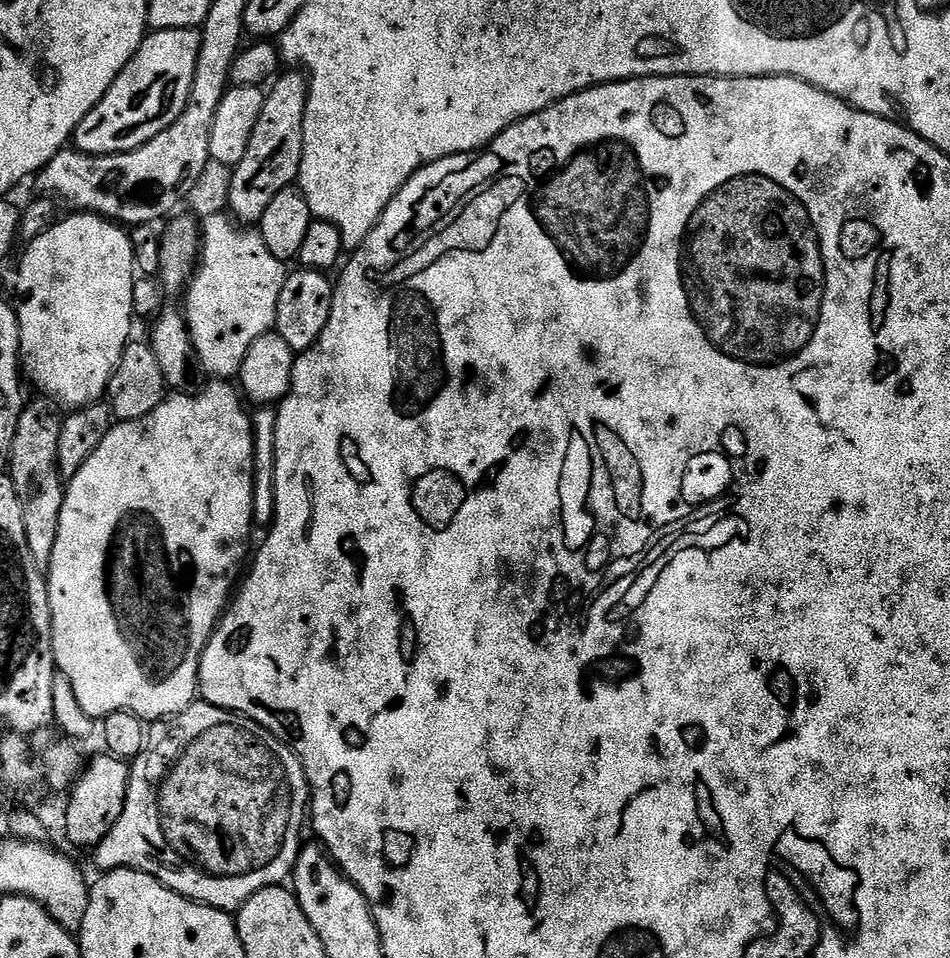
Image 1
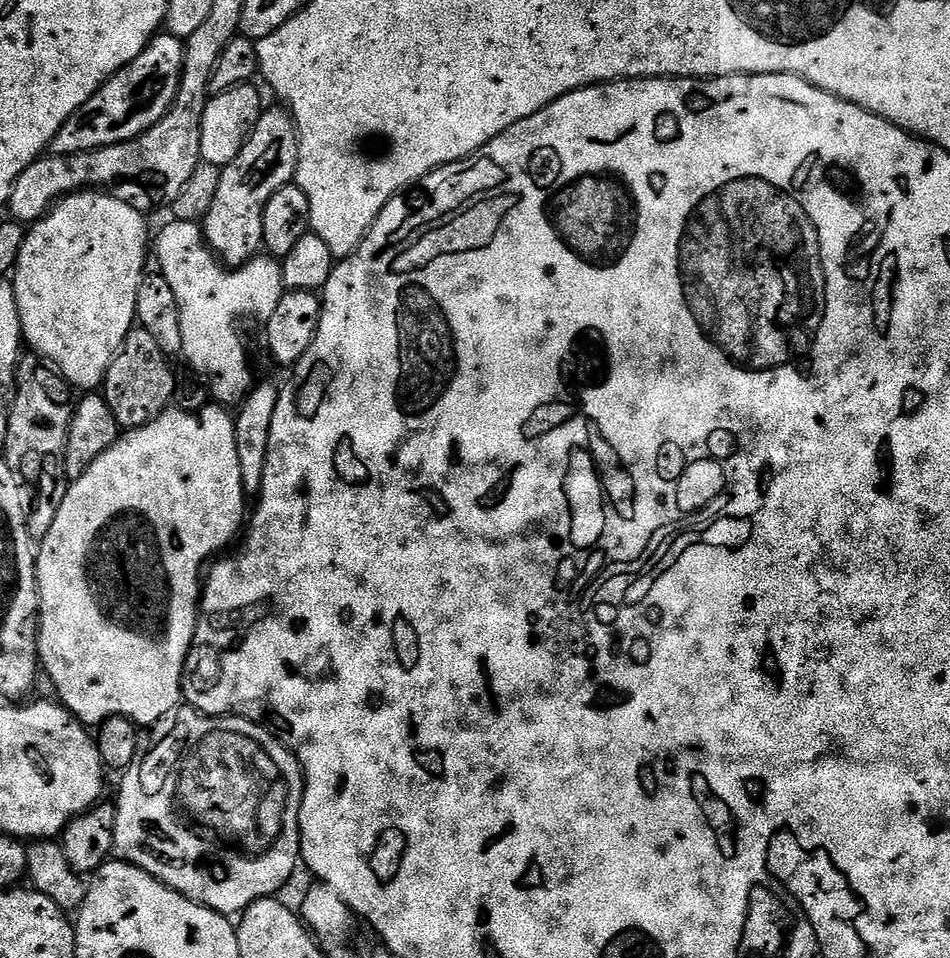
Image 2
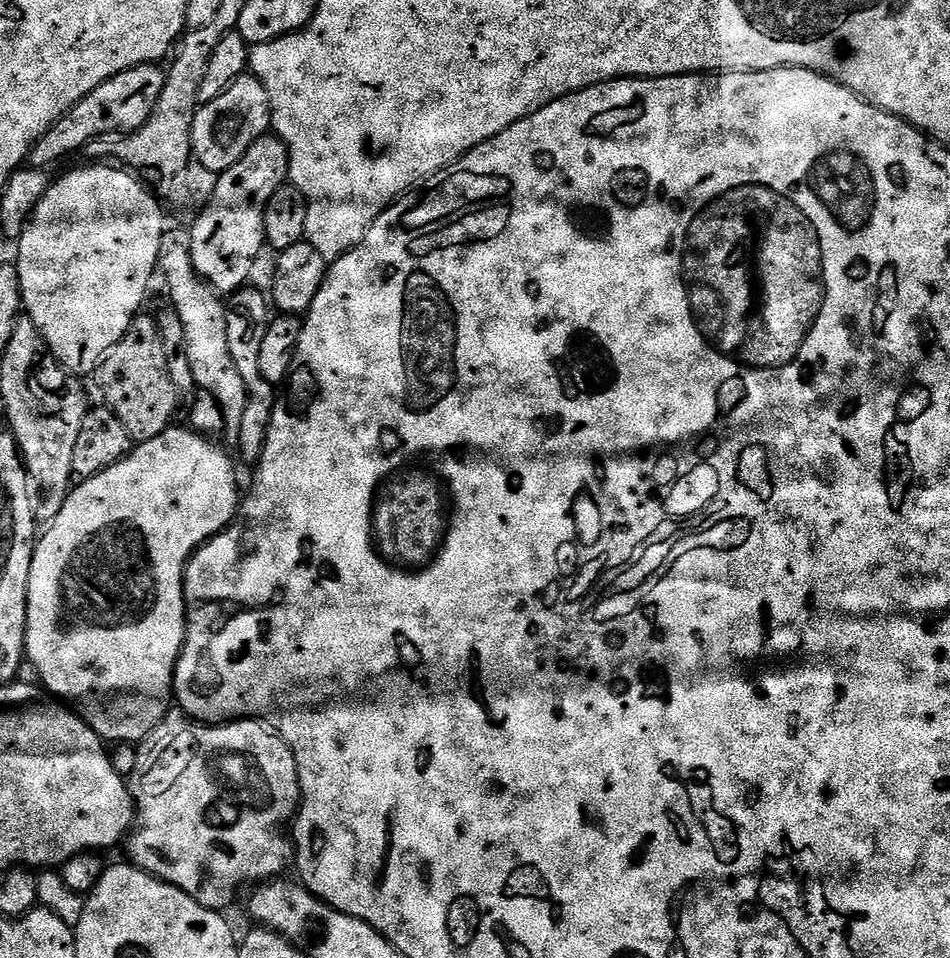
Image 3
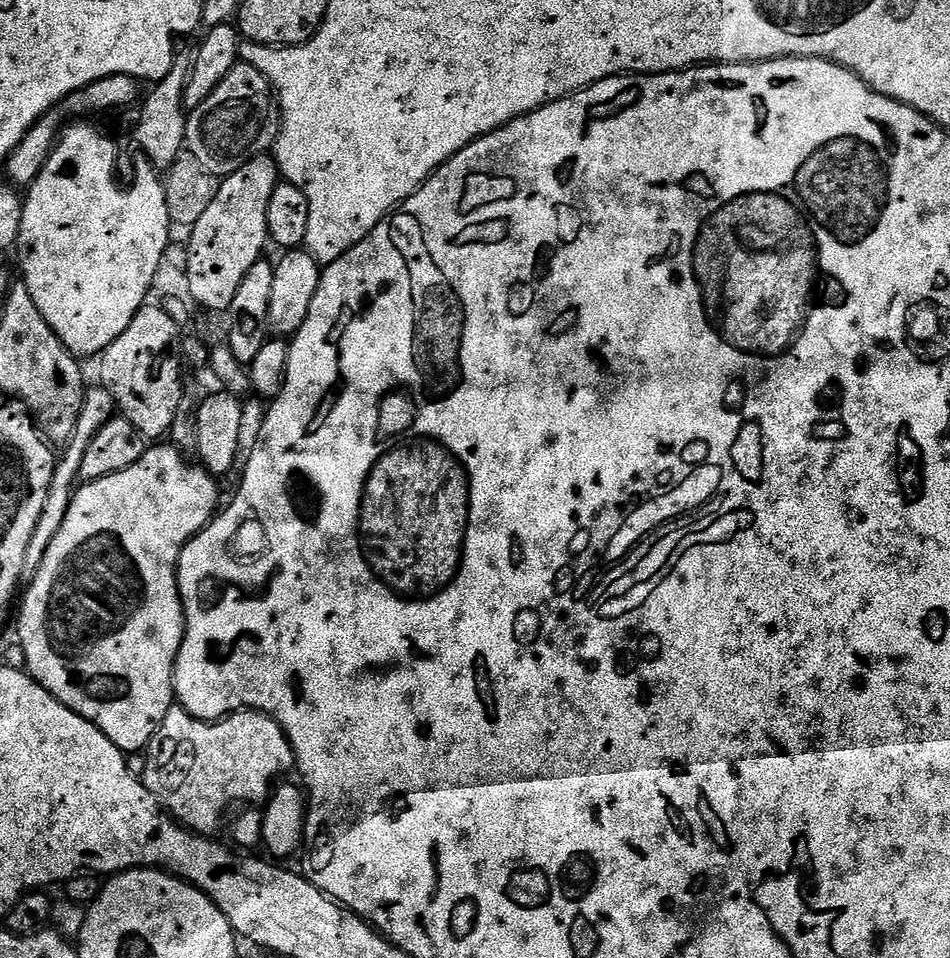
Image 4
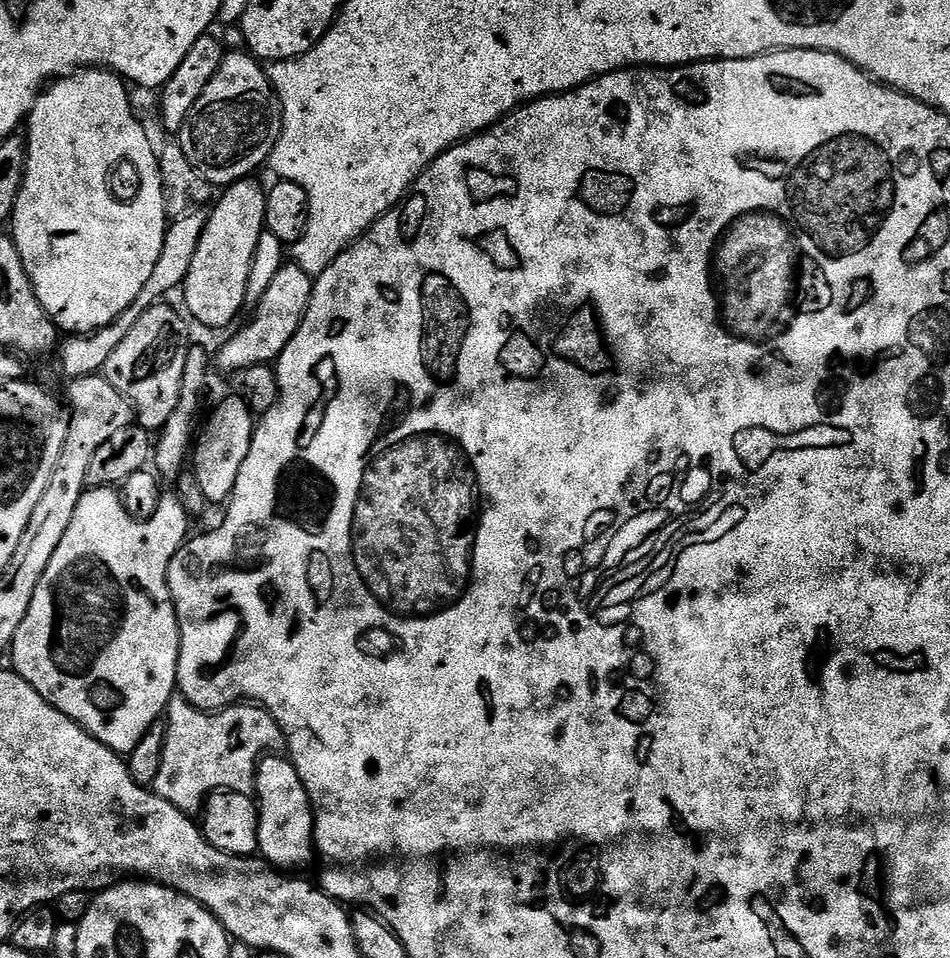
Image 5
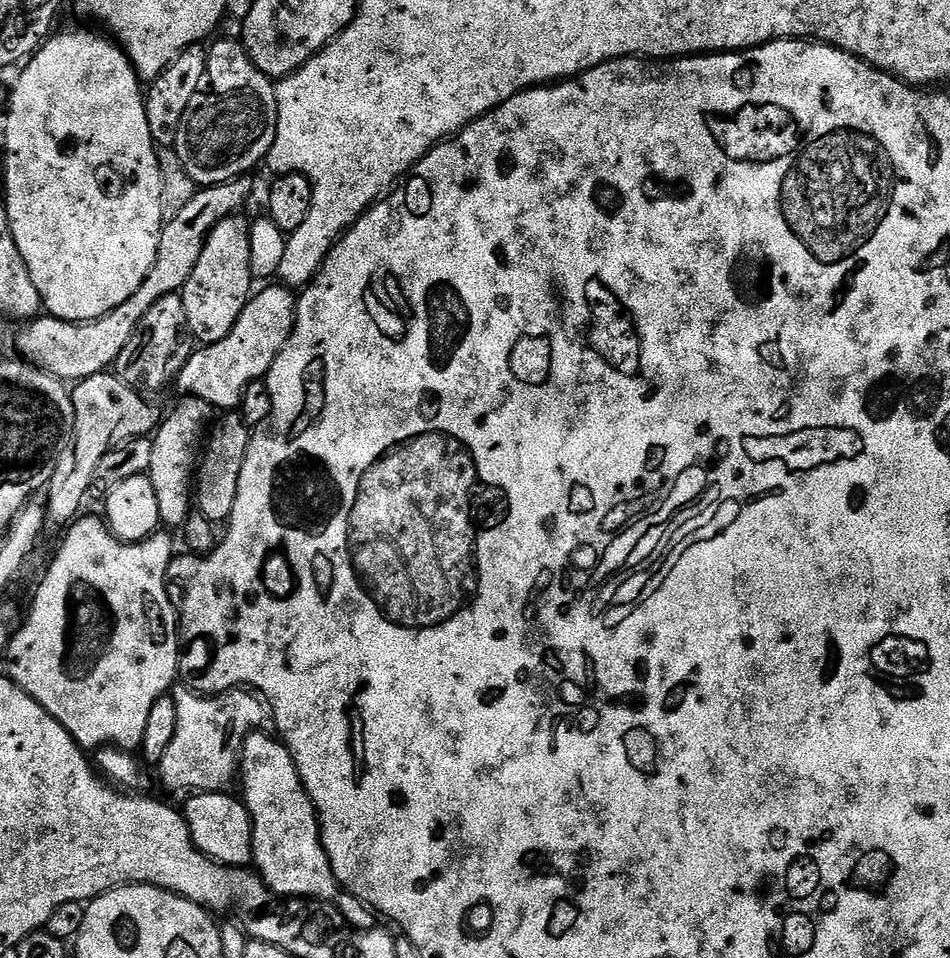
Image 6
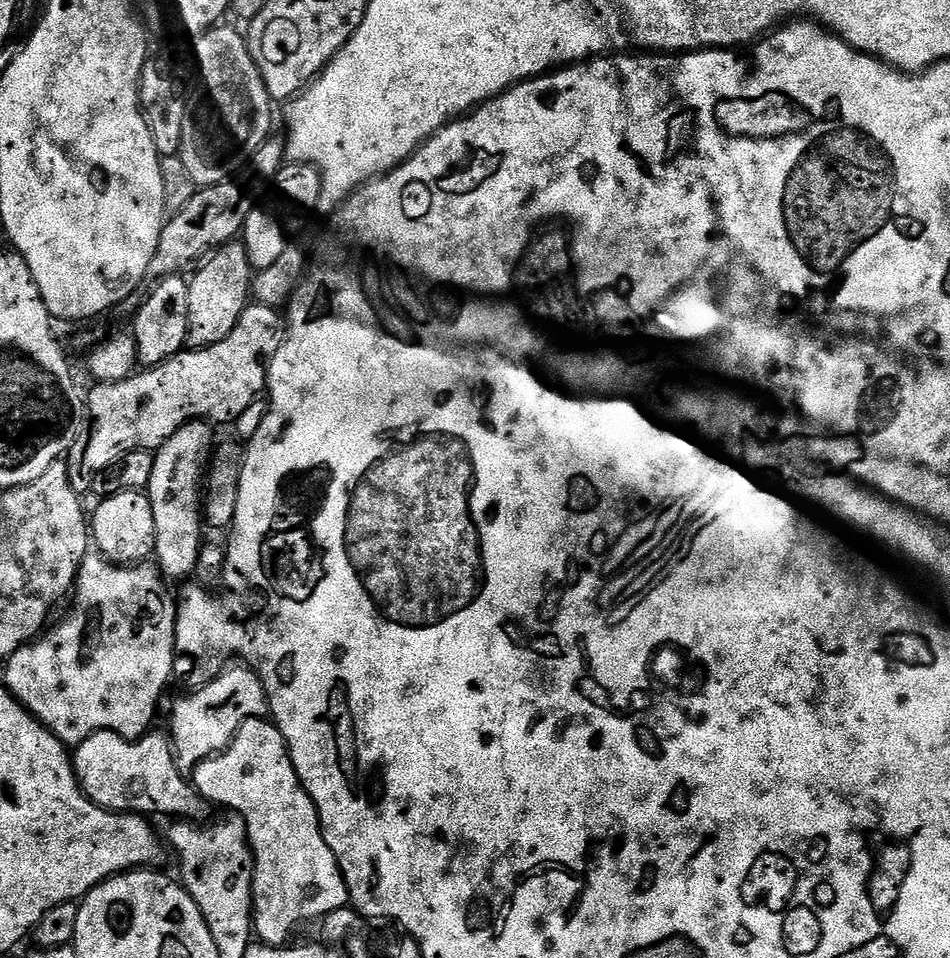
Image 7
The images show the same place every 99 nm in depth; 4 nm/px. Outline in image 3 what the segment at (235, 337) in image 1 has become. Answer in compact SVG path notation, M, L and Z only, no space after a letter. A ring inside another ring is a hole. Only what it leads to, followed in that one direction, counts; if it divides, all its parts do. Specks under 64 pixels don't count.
M165 231L160 247L158 272L161 277L164 275L164 284L172 291L171 307L175 308L178 318L182 318L182 326L186 330L186 354L190 358L190 370L194 370L194 382L197 389L209 391L217 400L221 414L224 415L223 435L228 435L230 441L236 442L238 441L238 430L242 430L242 414L246 410L248 391L246 382L242 382L242 378L234 366L234 358L230 358L230 346L226 346L225 301L213 292L194 270L192 255L188 253L188 240L185 233L183 236L180 232Z

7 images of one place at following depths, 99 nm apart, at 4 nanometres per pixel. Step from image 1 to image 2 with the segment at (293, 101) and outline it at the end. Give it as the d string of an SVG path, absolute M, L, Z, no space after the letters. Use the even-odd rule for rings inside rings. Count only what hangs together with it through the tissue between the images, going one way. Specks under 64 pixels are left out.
M283 107L261 111L248 141L230 163L220 168L218 194L202 221L204 240L221 264L238 268L261 251L262 210L282 186L293 183L298 166L296 123Z

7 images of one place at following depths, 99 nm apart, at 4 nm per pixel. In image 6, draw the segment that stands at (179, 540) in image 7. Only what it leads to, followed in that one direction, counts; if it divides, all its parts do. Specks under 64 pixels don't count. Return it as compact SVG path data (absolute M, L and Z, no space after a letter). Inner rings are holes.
M184 396L181 401L169 416L167 413L161 419L160 427L151 437L152 453L147 470L147 476L154 484L154 491L158 496L161 525L169 529L179 529L194 511L194 473L198 467L198 453L214 420L212 405L202 398Z

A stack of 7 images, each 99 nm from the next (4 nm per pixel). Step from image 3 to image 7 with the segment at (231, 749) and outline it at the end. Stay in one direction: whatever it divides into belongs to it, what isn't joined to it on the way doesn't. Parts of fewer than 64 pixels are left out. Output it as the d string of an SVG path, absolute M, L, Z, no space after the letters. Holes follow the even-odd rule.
M239 667L220 672L209 684L197 687L189 696L180 696L175 701L170 715L170 739L176 764L184 774L191 773L204 760L223 752L248 719L269 715L264 683L251 668Z

